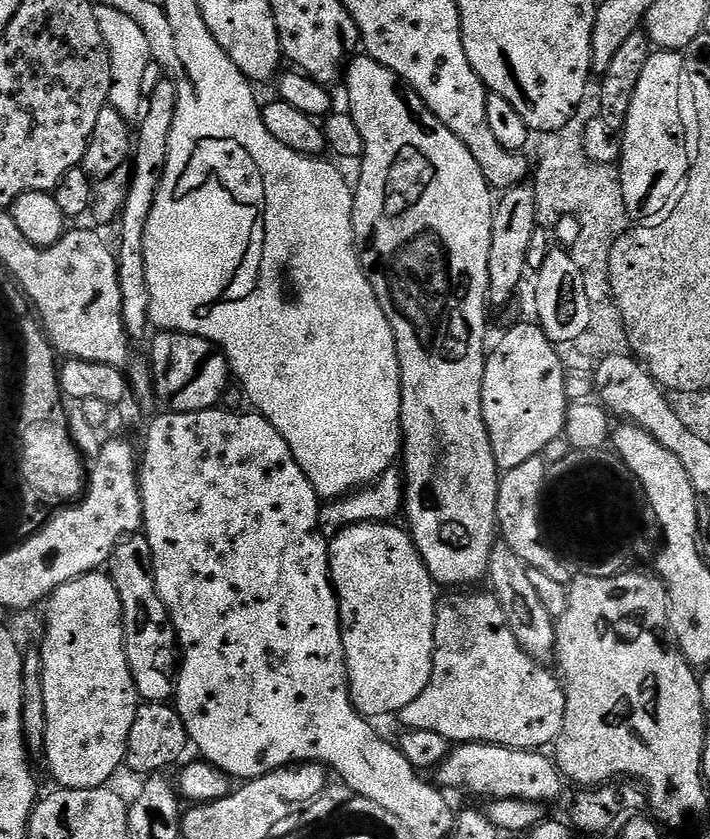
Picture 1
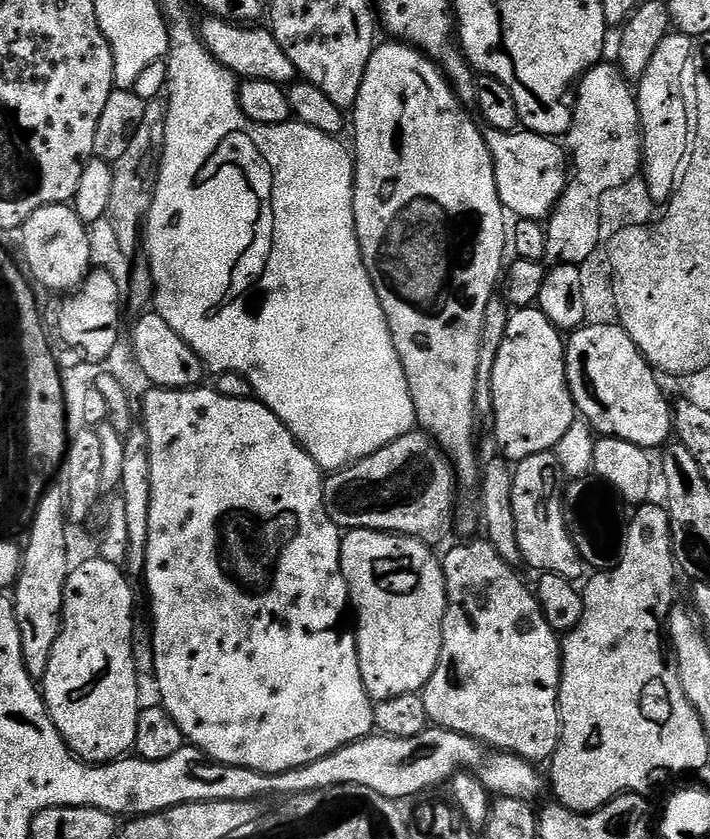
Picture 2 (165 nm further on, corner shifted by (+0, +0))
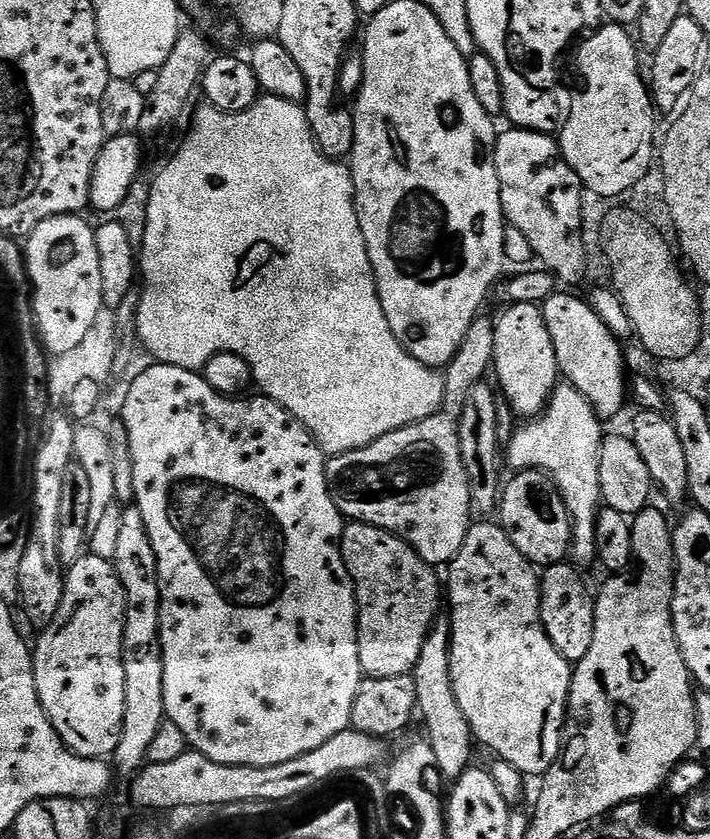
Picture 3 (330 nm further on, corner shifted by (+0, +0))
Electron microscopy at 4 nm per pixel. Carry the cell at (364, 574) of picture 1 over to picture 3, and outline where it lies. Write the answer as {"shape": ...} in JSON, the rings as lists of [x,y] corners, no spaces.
{"shape":[[[363,522],[345,523],[340,536],[340,553],[346,562],[352,584],[356,588],[356,633],[358,634],[358,658],[365,677],[394,678],[407,676],[413,671],[422,654],[423,644],[438,620],[436,611],[442,608],[442,584],[436,581],[433,565],[428,564],[404,540],[399,540],[381,528]]]}

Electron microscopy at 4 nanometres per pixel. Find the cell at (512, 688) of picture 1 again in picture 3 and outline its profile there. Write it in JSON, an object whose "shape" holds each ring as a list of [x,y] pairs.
{"shape":[[[473,523],[466,534],[466,542],[462,550],[452,559],[451,564],[447,565],[448,584],[446,580],[446,604],[452,607],[451,623],[451,648],[450,656],[450,678],[453,680],[454,697],[457,698],[458,706],[465,714],[466,722],[472,731],[473,737],[480,740],[495,754],[499,759],[510,762],[516,769],[524,773],[525,777],[543,777],[544,773],[554,766],[554,762],[560,756],[560,745],[564,743],[564,721],[568,715],[568,695],[572,685],[573,665],[568,663],[558,650],[554,650],[554,642],[546,634],[546,630],[540,621],[540,577],[537,565],[531,564],[522,554],[518,554],[518,546],[510,542],[506,530],[500,527],[499,523],[492,524]]]}

